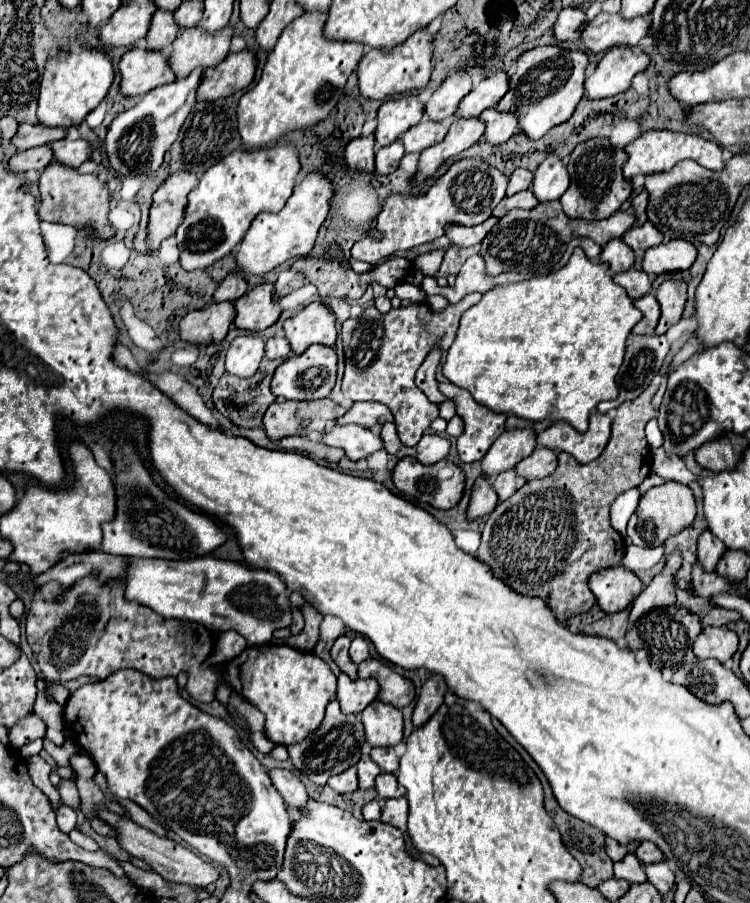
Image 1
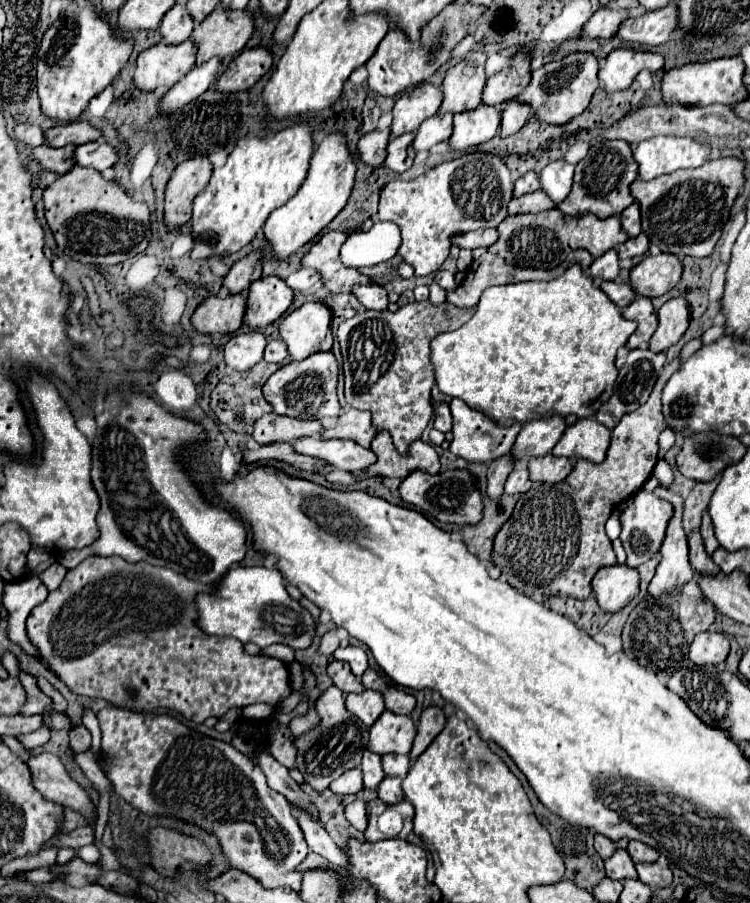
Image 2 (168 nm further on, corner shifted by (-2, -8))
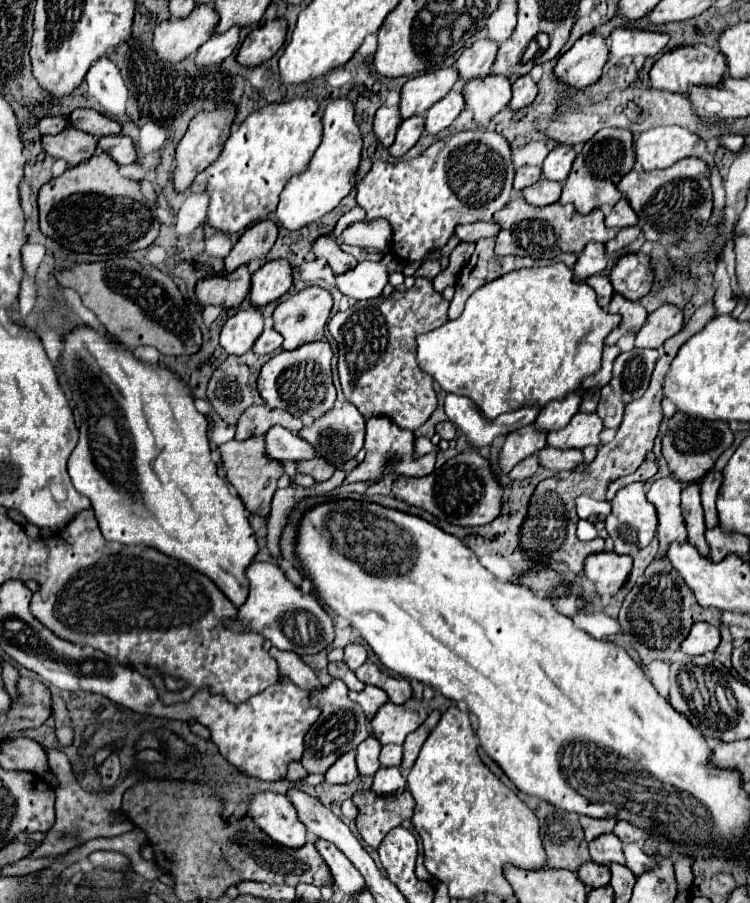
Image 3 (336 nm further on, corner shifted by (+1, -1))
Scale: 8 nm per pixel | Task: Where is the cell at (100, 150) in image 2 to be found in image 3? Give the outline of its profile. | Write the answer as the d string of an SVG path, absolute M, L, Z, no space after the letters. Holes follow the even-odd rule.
M106 135L98 139L98 149L110 153L118 165L130 165L136 161L136 149L130 137L124 135Z

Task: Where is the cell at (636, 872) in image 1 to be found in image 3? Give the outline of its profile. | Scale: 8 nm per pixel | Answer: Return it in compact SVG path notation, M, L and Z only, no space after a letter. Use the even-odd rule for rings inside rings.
M614 833L602 835L596 841L590 843L590 857L600 863L600 865L610 865L610 863L626 863L624 853L622 853L622 841L614 837Z

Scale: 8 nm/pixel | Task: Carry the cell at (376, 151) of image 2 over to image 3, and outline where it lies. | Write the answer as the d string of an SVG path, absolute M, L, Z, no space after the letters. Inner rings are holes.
M380 107L374 117L374 135L384 145L390 147L394 143L396 129L400 125L400 111L398 107Z

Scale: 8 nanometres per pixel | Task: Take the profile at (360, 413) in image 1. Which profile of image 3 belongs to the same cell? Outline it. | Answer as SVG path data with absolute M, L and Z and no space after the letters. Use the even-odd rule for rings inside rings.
M352 403L330 409L324 417L304 427L298 435L312 443L320 457L340 467L344 461L354 459L364 443L364 417Z

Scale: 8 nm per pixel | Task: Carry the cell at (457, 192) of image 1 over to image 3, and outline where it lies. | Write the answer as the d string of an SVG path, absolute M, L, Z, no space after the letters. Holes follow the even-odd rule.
M470 129L456 135L450 135L434 145L430 145L420 157L412 161L374 161L368 175L358 183L358 205L366 209L368 219L386 217L394 229L392 249L404 261L424 261L424 257L440 247L452 237L454 227L460 223L490 221L496 211L500 211L512 191L514 167L510 161L508 141L488 129Z

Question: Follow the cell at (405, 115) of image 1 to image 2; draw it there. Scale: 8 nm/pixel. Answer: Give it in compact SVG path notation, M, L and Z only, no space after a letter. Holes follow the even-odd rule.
M421 84L417 88L405 92L393 108L391 138L417 130L423 120L437 114L441 100L443 100L441 88L431 86L431 84Z

